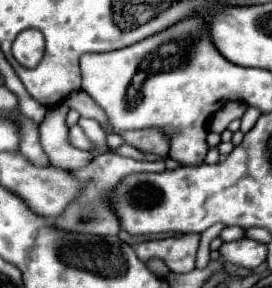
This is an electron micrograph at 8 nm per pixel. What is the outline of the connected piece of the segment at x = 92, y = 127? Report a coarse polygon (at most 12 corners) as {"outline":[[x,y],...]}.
{"outline":[[80,118],[78,126],[96,144],[94,156],[106,152],[106,132],[98,122]]}

